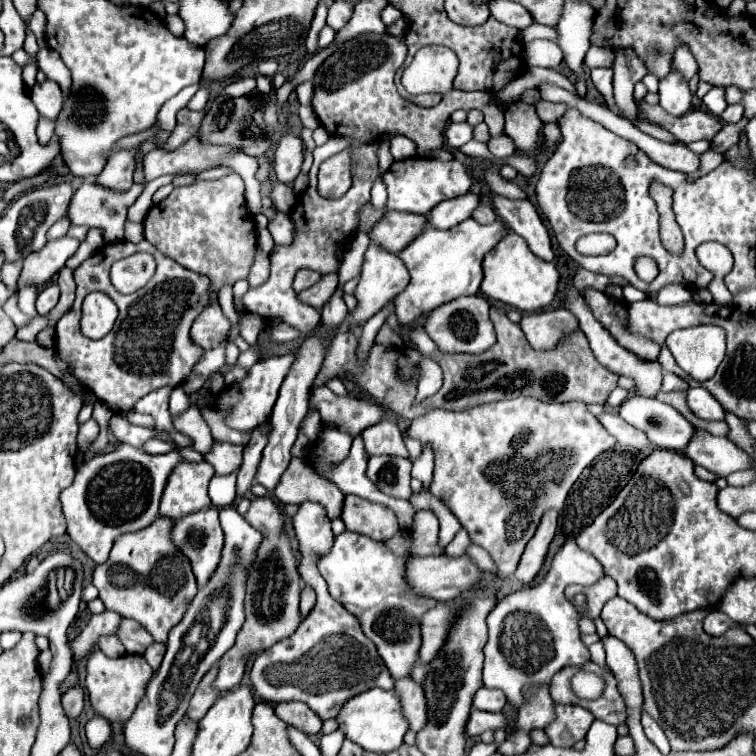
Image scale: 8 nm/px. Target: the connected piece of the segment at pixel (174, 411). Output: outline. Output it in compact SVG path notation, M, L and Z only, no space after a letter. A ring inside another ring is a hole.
M182 386L173 389L169 400L169 410L171 415L178 416L191 406L190 396L184 392Z

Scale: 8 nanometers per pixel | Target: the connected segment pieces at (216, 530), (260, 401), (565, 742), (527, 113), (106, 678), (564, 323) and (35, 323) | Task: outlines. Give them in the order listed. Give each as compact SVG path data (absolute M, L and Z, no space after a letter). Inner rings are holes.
M210 506L176 520L172 540L184 552L184 556L190 558L198 584L206 584L208 576L216 570L224 544L218 508Z
M294 354L260 360L248 370L248 374L246 374L246 378L242 382L230 384L230 386L226 386L222 390L222 398L218 398L219 410L227 410L225 421L230 428L247 432L270 418L272 406L274 406L274 402L278 398L278 388L280 388L282 380L284 380L292 360L294 360Z
M556 704L556 720L546 728L552 746L570 748L574 742L582 740L588 732L588 726L595 717L580 706L558 706Z
M514 102L506 110L506 134L514 140L518 150L536 154L542 148L542 122L536 116L534 106Z
M100 650L90 652L86 662L86 688L90 694L90 702L100 716L110 722L124 722L134 712L140 696L144 694L144 684L152 678L152 668L138 654L124 654L118 658L108 658Z
M552 310L552 312L534 312L524 314L520 320L520 328L526 334L526 340L534 350L548 350L556 346L560 336L578 328L578 320L568 310Z
M38 316L32 319L24 327L20 328L16 332L16 340L24 340L24 342L34 342L36 340L36 334L47 327L54 327L55 324L50 322L48 316Z

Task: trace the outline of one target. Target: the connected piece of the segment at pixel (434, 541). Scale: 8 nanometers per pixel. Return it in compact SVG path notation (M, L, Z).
M420 510L416 514L416 528L412 530L414 544L410 556L438 556L444 554L438 546L438 518L432 510Z

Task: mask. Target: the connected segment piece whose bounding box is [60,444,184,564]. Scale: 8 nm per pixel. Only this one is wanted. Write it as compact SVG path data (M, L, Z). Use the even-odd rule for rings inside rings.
M128 444L118 446L114 452L92 456L76 472L74 484L60 494L64 518L68 522L68 536L96 564L104 564L118 536L142 530L158 516L158 506L168 476L180 462L184 462L184 458L176 450L170 454L152 456Z

